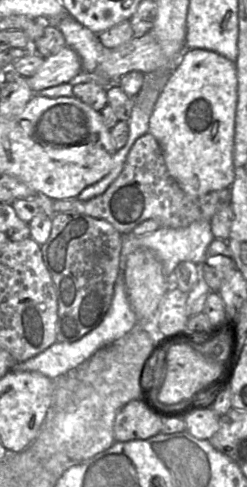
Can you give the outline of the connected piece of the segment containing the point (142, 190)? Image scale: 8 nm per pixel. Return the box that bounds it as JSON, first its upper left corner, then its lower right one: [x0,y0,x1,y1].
[53,133,231,234]

